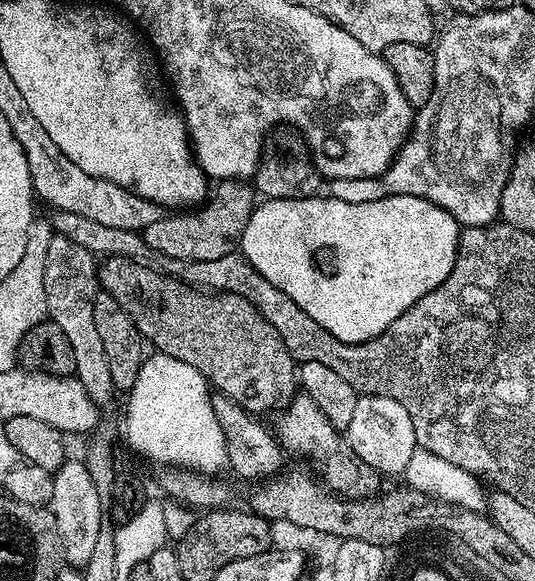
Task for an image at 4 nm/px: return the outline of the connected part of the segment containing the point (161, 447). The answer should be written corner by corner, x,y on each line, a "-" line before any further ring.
161,352
149,355
142,370
138,370
138,382
134,382
132,391
126,396
128,409
124,412
124,432
128,435
129,446
138,455
163,466
187,468
189,472
201,474
220,474
220,471
225,471
228,468
226,438
214,414
213,395
208,379
194,370
194,366
186,366
186,362
178,362
178,358
170,358

